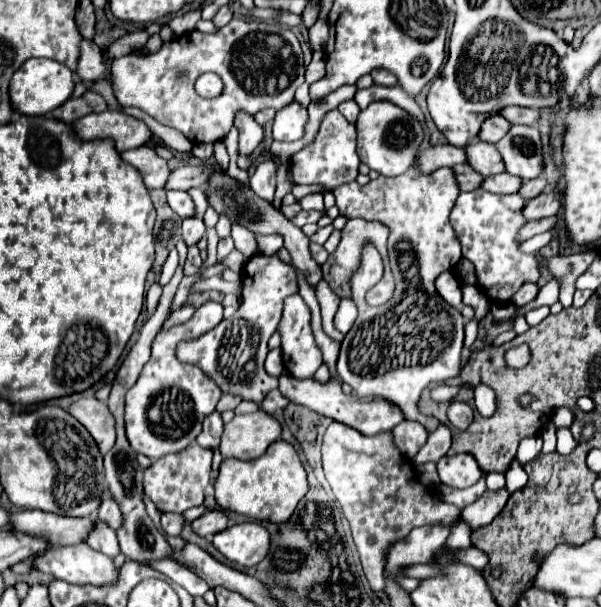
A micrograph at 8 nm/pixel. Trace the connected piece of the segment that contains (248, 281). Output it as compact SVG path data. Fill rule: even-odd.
M254 254L246 262L242 274L242 300L236 314L222 320L200 338L180 342L176 356L180 362L194 362L200 366L222 388L222 392L240 394L244 400L260 404L270 390L278 388L278 378L264 370L264 358L268 354L268 340L280 322L284 298L298 292L298 276L296 270L280 260L278 254Z

